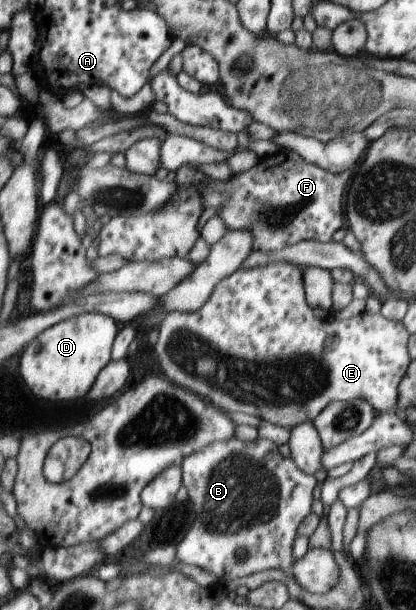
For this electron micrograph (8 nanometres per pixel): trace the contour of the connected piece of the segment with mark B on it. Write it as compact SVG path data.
M228 439L228 441L218 441L206 447L200 447L198 451L190 453L179 465L181 471L181 486L184 487L186 491L186 499L192 501L194 505L194 513L196 513L196 519L192 523L192 527L186 531L186 535L178 542L175 547L175 559L176 561L187 564L194 565L195 567L200 567L208 573L212 573L214 577L222 579L223 581L230 581L231 579L238 579L238 577L244 577L246 575L251 575L252 573L260 573L266 569L280 569L286 572L287 569L295 561L295 556L293 552L293 544L296 537L296 531L302 523L302 519L308 515L310 511L310 501L312 501L312 487L316 485L314 481L314 476L306 475L302 473L300 469L295 465L295 462L284 457L280 457L278 449L276 449L276 444L265 439L253 439L249 442L238 441L238 439Z

